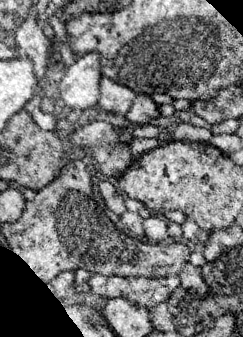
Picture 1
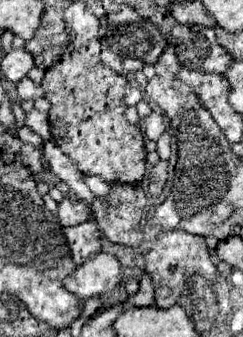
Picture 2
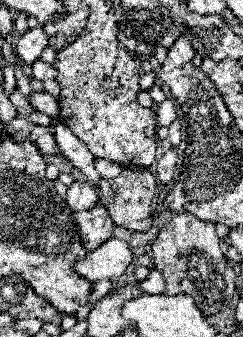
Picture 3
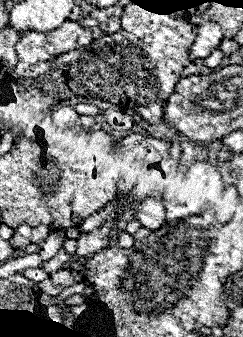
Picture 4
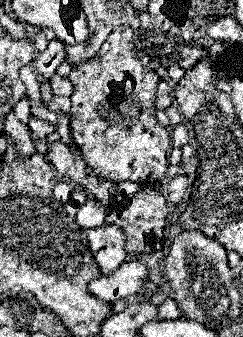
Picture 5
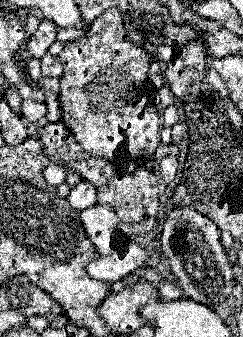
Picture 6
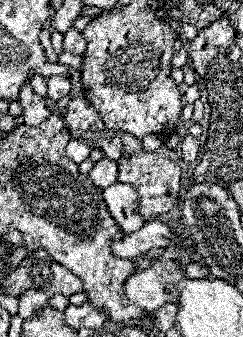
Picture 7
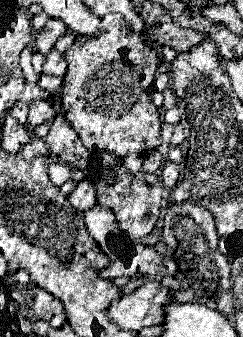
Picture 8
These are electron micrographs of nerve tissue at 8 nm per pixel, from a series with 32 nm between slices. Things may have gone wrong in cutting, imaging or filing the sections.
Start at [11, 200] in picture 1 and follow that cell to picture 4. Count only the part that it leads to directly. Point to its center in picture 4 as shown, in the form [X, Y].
[209, 36]

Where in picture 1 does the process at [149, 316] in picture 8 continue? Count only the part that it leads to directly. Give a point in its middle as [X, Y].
[29, 40]

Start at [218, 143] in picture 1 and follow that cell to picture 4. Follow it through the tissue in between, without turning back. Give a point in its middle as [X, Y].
[54, 242]

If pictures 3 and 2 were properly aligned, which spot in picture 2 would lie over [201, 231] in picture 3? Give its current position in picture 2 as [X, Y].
[194, 245]

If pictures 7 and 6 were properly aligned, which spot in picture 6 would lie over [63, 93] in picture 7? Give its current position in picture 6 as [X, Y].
[42, 116]

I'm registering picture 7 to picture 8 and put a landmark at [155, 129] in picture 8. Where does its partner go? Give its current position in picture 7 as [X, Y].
[176, 106]

